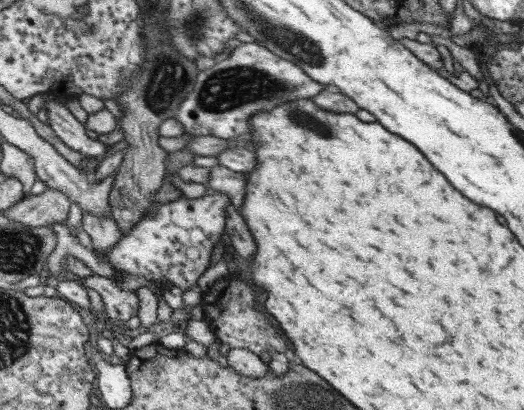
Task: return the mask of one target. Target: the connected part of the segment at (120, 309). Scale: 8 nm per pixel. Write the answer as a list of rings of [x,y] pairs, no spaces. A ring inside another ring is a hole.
[[[96,274],[80,280],[81,285],[93,289],[100,295],[106,317],[120,322],[128,320],[133,315],[136,316],[138,308],[136,292],[123,290],[115,281],[99,277]]]

